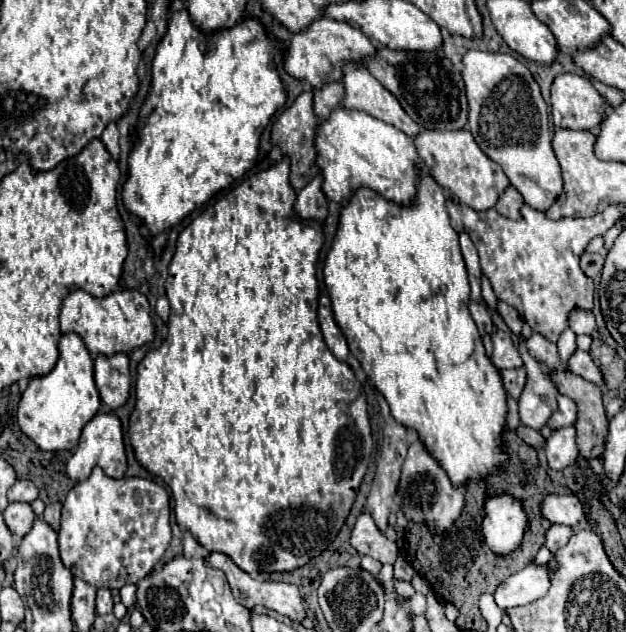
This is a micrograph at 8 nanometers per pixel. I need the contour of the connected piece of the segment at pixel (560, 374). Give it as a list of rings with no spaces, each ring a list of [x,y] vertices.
[[[553,369],[549,371],[549,377],[553,381],[553,385],[557,387],[557,391],[569,399],[575,401],[577,405],[577,421],[575,421],[575,429],[577,429],[577,447],[581,451],[583,457],[599,457],[603,453],[603,445],[605,445],[605,433],[607,433],[607,417],[605,417],[605,409],[603,409],[603,393],[601,387],[597,387],[595,383],[571,373],[569,369]]]

